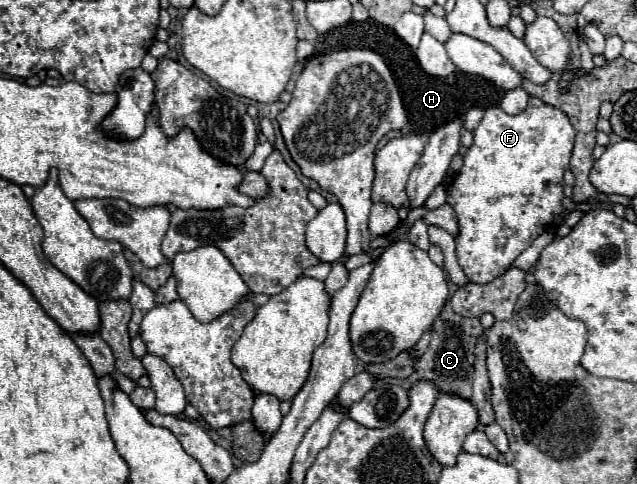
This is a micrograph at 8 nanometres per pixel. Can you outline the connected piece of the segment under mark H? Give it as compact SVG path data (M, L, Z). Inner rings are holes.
M350 21L342 27L336 27L324 35L318 37L316 41L316 51L318 53L334 53L340 49L367 48L380 53L386 61L386 65L390 67L394 81L400 89L406 113L408 113L408 121L414 133L426 137L432 131L436 131L438 127L458 119L462 113L466 113L470 107L480 107L486 109L492 105L498 105L502 99L502 89L496 87L492 81L488 81L488 99L486 99L486 79L478 77L478 75L468 75L462 71L452 73L450 77L432 77L428 73L422 71L414 51L388 27L376 23L376 21L355 22Z

